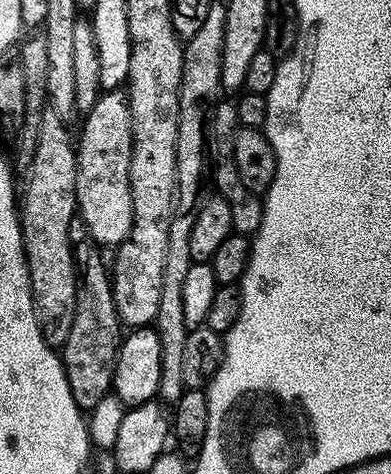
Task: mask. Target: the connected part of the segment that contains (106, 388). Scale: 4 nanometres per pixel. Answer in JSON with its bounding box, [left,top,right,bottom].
[61,216,121,412]

